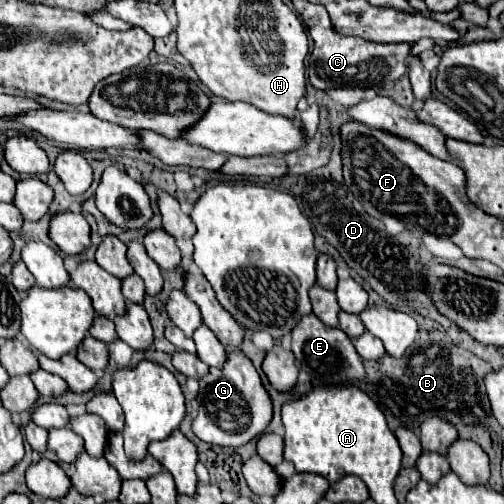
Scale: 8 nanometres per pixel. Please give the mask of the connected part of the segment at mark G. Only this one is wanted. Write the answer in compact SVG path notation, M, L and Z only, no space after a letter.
M240 348L226 350L226 364L222 368L210 368L210 372L198 380L198 416L192 422L194 434L208 444L216 446L242 446L260 436L272 420L272 402L262 386L262 380Z

